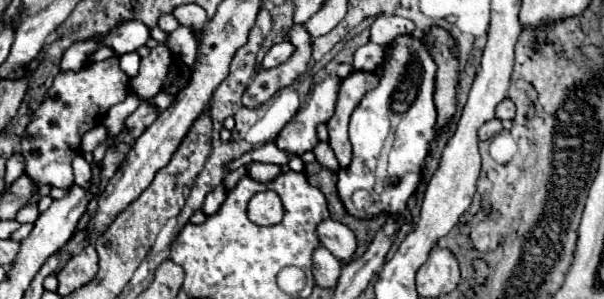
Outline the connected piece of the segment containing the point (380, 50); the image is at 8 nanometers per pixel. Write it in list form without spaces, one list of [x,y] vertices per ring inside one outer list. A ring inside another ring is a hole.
[[[399,35],[389,45],[367,43],[355,51],[353,67],[357,71],[381,71],[379,85],[369,91],[357,109],[351,115],[349,123],[349,141],[353,145],[353,161],[349,167],[339,171],[337,191],[347,209],[347,213],[369,219],[379,213],[405,213],[407,199],[417,191],[421,183],[421,171],[425,167],[425,157],[429,155],[431,143],[435,141],[435,71],[427,47],[413,35]],[[387,151],[387,179],[385,191],[377,195],[373,191],[375,185],[375,169],[381,153]],[[357,189],[365,189],[373,197],[373,205],[365,211],[357,211],[351,195]]]

